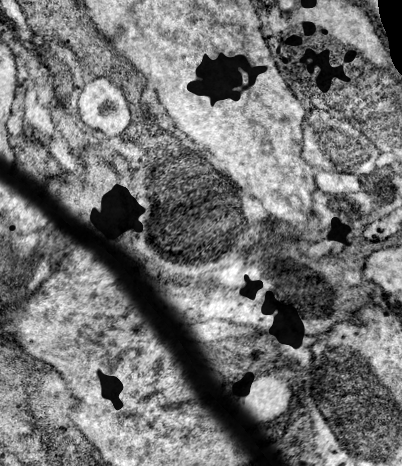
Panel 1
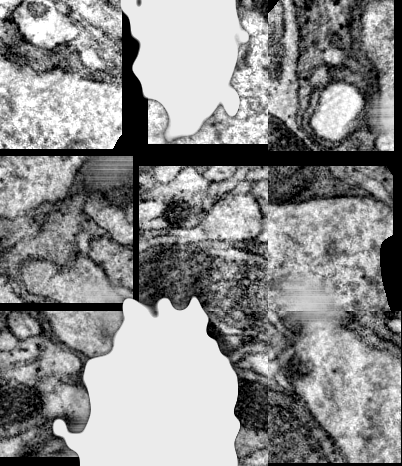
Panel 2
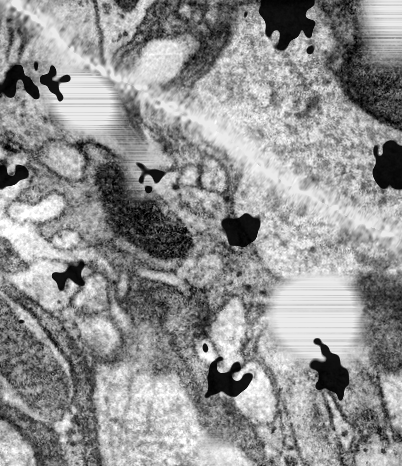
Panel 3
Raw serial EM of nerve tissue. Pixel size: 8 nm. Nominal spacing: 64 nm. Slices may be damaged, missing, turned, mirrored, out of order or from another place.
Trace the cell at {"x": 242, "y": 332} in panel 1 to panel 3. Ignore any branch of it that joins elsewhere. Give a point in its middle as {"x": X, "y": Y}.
{"x": 213, "y": 176}

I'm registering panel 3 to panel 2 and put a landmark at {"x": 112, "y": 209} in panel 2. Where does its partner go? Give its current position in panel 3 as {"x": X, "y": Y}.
{"x": 366, "y": 323}

